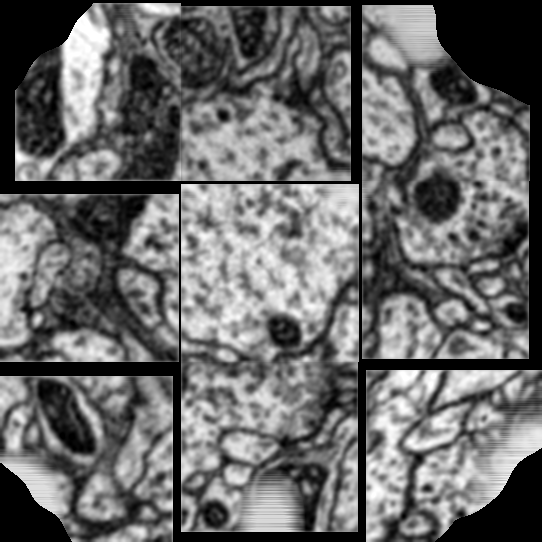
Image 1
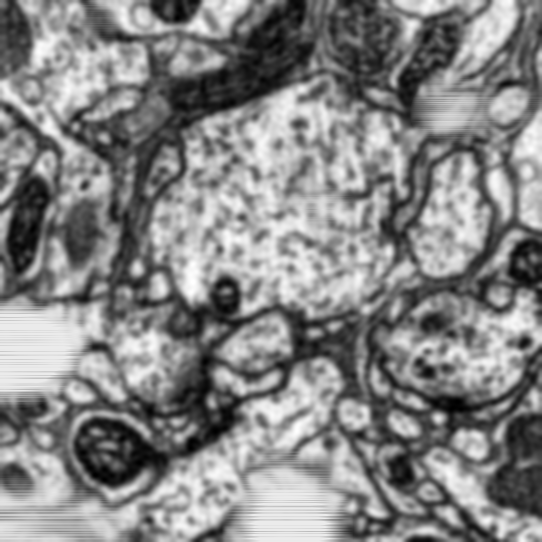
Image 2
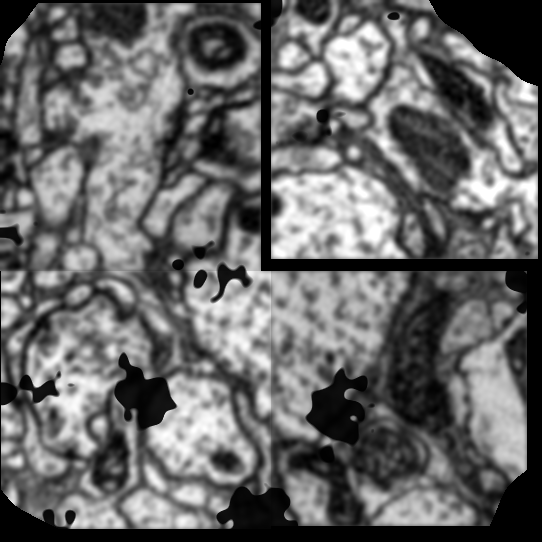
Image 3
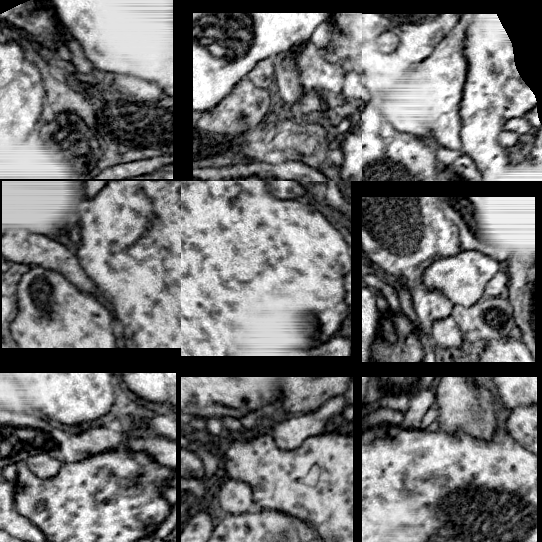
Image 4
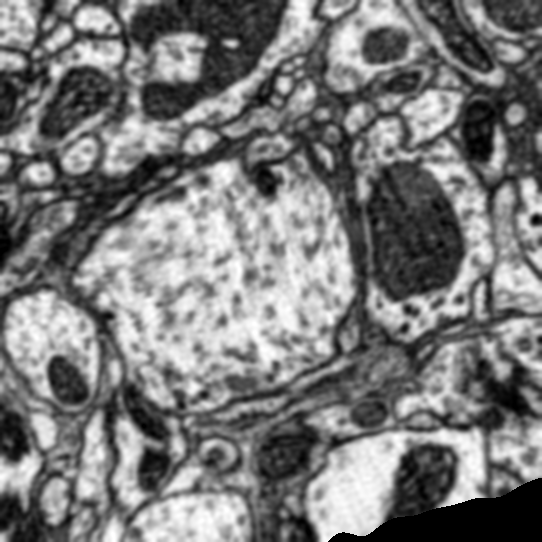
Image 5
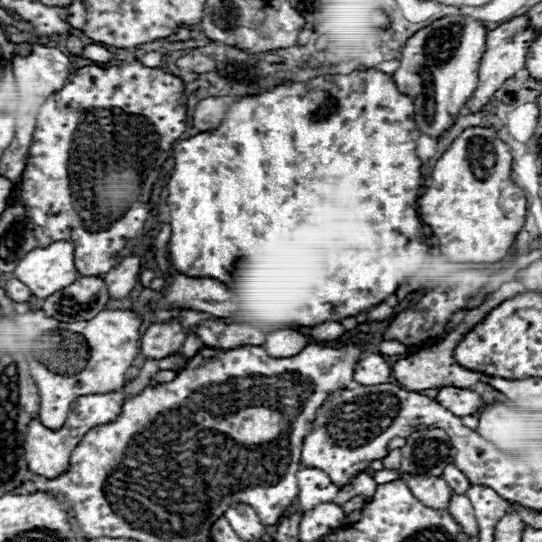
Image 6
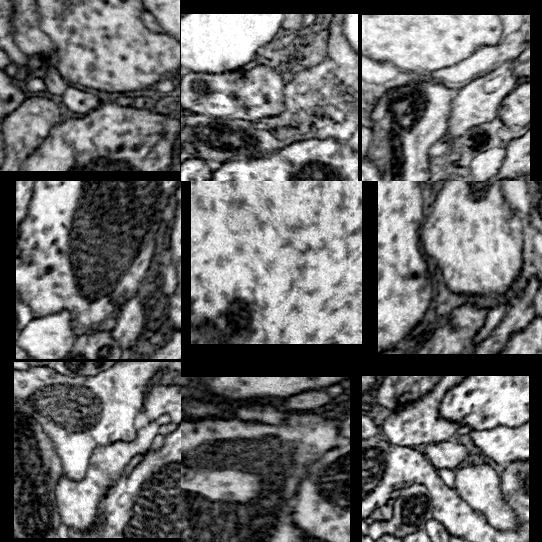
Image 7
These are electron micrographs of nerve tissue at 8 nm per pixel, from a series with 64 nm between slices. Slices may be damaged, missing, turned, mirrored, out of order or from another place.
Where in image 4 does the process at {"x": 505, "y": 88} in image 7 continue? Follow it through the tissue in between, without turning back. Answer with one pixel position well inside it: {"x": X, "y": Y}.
{"x": 18, "y": 245}

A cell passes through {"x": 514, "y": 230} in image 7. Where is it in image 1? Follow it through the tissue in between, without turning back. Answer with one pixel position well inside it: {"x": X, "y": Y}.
{"x": 379, "y": 116}

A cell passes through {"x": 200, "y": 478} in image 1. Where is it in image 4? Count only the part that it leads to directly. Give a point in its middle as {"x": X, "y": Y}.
{"x": 497, "y": 285}

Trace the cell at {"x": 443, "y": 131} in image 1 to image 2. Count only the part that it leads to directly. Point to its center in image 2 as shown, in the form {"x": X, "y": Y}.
{"x": 498, "y": 295}

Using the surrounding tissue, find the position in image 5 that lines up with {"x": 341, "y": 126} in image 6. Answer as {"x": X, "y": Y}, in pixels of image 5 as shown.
{"x": 201, "y": 354}

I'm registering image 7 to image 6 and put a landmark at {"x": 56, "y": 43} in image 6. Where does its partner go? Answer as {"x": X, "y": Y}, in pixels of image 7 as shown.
{"x": 38, "y": 90}

